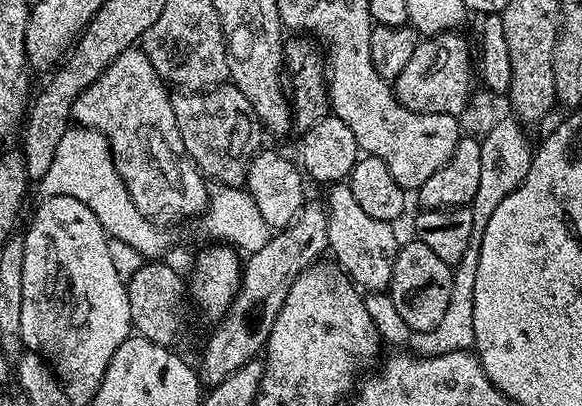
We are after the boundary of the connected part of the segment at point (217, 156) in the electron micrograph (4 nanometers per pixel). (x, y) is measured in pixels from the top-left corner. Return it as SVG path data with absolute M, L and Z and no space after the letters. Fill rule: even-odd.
M223 84L207 88L201 92L183 89L172 97L172 108L176 112L176 124L180 124L180 136L184 136L184 148L191 160L207 179L224 186L246 185L246 168L252 157L250 150L251 108L244 92L240 92L233 84Z

